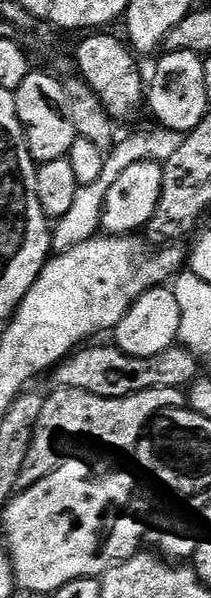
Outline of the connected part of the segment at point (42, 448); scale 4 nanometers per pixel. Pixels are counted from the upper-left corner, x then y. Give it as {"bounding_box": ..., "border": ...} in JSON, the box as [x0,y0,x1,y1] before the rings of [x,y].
{"bounding_box":[19,388,187,489],"border":[[[58,388],[49,393],[44,402],[44,410],[40,410],[40,418],[34,427],[34,437],[28,450],[28,458],[24,462],[24,470],[20,470],[19,489],[31,488],[40,478],[47,476],[57,468],[67,455],[69,448],[91,440],[94,444],[103,444],[106,448],[115,448],[118,452],[137,449],[138,439],[142,437],[150,420],[166,408],[187,407],[186,393],[180,388],[153,388],[140,390],[136,394],[128,394],[124,398],[100,398],[96,394],[88,394],[84,390]]]}

